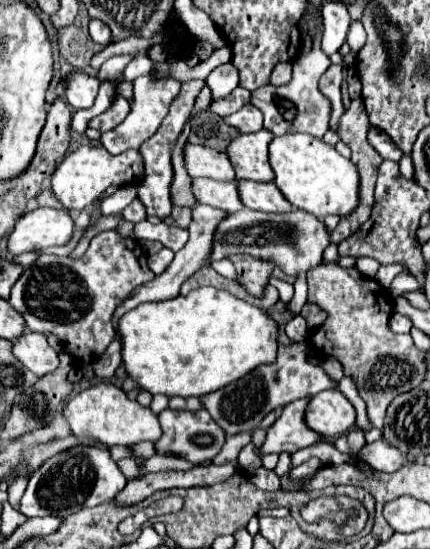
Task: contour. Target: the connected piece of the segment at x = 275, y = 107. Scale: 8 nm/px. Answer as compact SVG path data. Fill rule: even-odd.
M314 42L314 48L304 54L298 56L292 66L292 80L284 86L264 86L252 92L250 104L254 104L256 108L260 108L260 112L264 114L264 128L270 130L274 136L284 136L284 134L310 134L316 138L322 138L326 134L326 130L330 128L330 102L326 100L326 96L318 90L318 80L324 74L324 70L330 66L330 58L320 50L320 42Z

